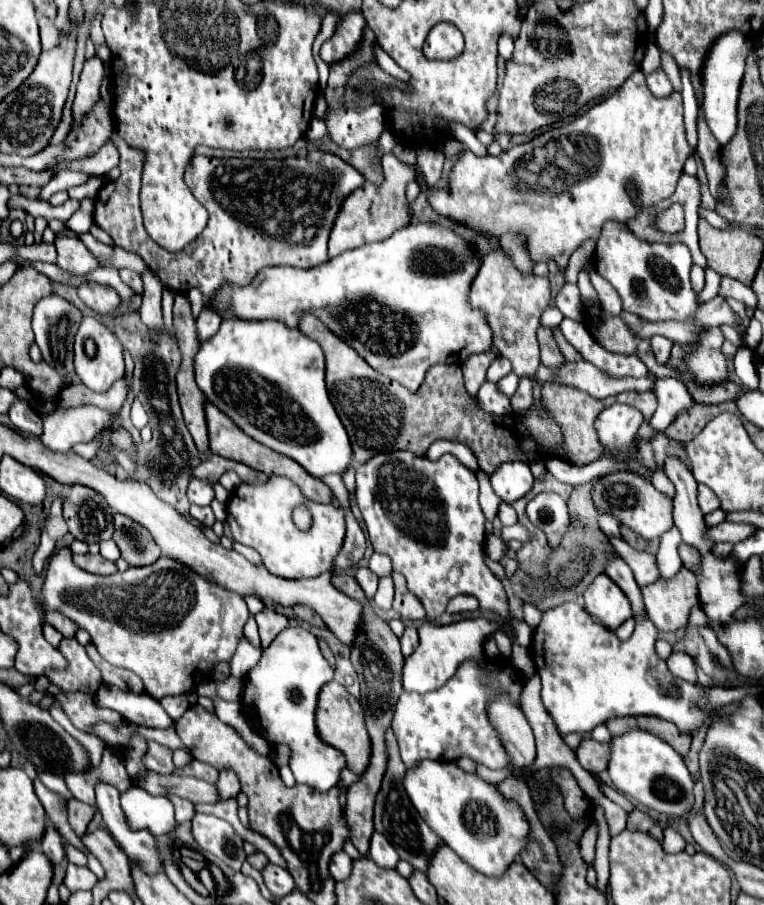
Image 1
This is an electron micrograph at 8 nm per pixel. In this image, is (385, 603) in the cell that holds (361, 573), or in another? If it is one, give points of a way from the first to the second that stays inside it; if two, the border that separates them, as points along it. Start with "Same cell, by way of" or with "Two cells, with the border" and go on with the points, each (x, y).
Two cells, with the border (371, 601), (374, 597), (374, 594), (376, 593), (379, 578)

